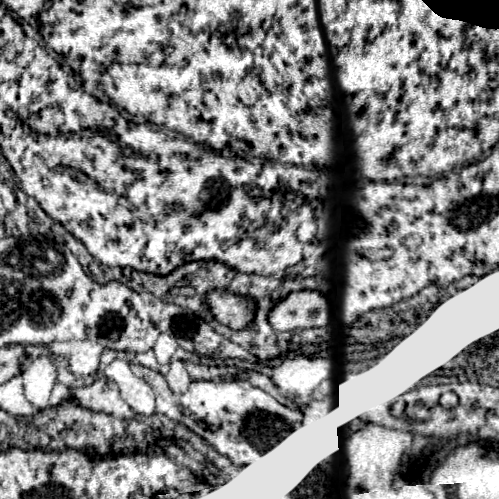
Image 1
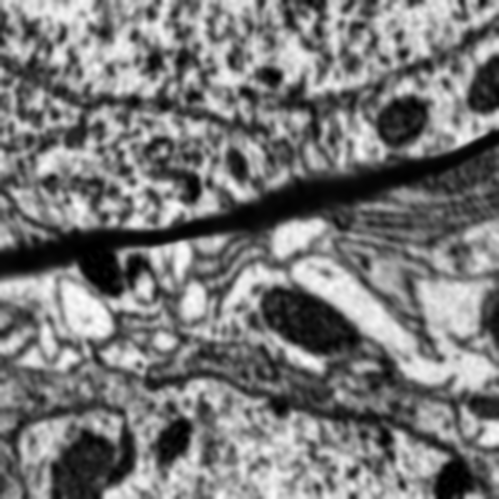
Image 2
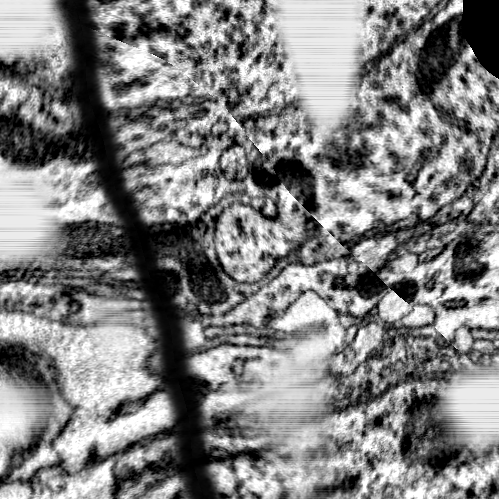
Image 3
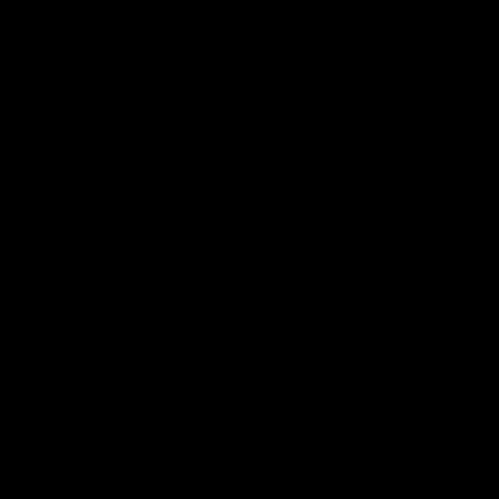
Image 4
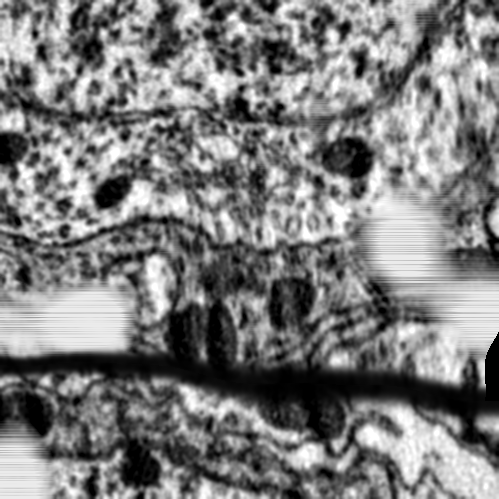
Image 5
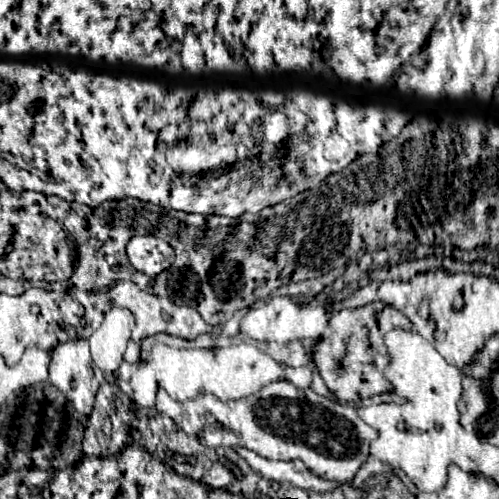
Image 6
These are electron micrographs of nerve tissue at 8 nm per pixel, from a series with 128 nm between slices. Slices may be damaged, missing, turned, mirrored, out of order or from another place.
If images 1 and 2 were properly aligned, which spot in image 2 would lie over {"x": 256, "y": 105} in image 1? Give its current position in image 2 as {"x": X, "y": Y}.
{"x": 211, "y": 60}

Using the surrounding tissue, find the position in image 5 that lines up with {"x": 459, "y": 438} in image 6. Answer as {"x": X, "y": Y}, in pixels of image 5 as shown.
{"x": 442, "y": 446}

